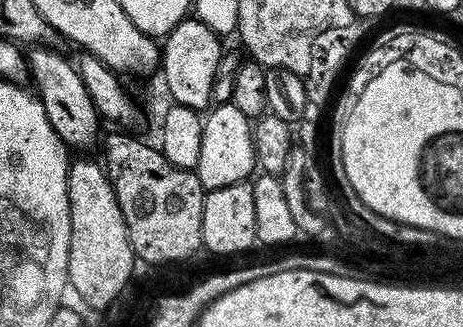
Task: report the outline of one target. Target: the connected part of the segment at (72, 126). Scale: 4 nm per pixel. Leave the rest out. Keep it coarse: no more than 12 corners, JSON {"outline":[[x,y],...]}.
{"outline":[[47,45],[29,55],[38,97],[71,149],[96,146],[101,116],[76,64]]}

